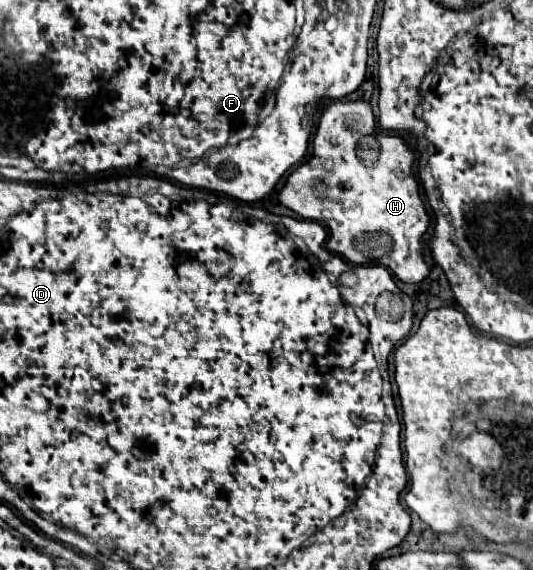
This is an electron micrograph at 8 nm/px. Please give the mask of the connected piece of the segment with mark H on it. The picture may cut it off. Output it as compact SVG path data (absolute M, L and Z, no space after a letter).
M330 101L322 109L312 139L310 159L288 175L278 201L302 219L326 223L332 233L330 249L346 261L354 265L382 265L392 269L392 273L404 283L420 283L430 275L422 249L422 237L430 227L430 215L420 199L420 185L414 179L414 159L414 149L402 135L382 133L376 129L372 105L368 101Z

